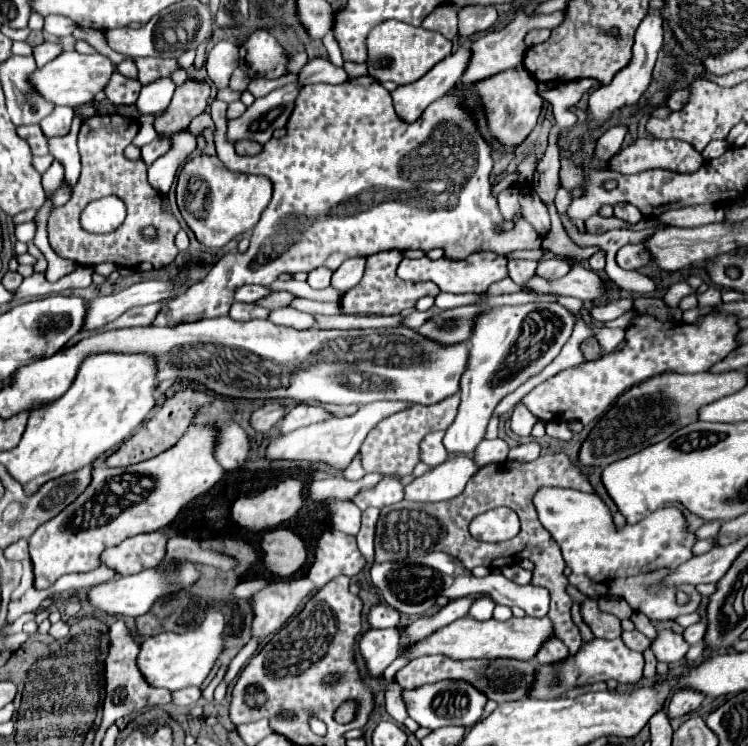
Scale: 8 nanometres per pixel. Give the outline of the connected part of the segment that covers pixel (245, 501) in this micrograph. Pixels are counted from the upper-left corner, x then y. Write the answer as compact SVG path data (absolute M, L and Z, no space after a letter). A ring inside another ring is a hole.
M287 478L279 482L277 486L271 486L259 492L257 496L243 496L235 500L235 504L231 506L231 520L239 528L245 528L251 532L263 532L263 530L271 530L279 526L281 522L297 516L303 506L305 506L305 482L301 478Z

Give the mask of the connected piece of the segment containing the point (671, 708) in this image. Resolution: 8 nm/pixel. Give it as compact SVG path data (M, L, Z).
M679 690L673 694L673 698L667 706L667 718L675 720L689 712L695 712L701 702L703 702L703 694L693 692L693 690Z

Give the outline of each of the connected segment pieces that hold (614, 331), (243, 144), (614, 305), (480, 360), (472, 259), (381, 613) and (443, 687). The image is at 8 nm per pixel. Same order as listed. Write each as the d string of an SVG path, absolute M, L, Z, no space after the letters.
M583 306L581 308L581 314L585 318L585 322L593 332L595 333L595 338L602 347L602 355L609 354L613 352L616 347L624 340L626 329L624 328L608 328L606 326L596 326L591 323L591 315L589 310Z
M241 140L241 142L235 142L235 150L237 154L241 156L253 156L253 154L259 154L261 152L261 144L259 142L249 142L249 140Z
M619 298L619 300L607 302L603 306L595 306L591 310L591 314L597 322L609 322L609 320L623 316L629 310L634 310L633 302L633 298Z
M525 304L525 306L499 306L489 308L485 314L477 316L475 320L475 332L469 340L469 360L465 366L465 374L461 376L461 404L455 422L445 432L443 444L447 452L469 452L475 450L477 444L485 438L487 424L493 416L495 406L513 390L517 390L523 382L527 382L531 376L539 374L563 348L563 344L569 340L573 330L573 316L561 306L561 304Z
M489 252L471 254L469 258L463 258L463 260L457 260L457 262L453 262L449 258L431 260L429 256L423 256L423 258L405 257L399 263L396 273L399 278L405 281L425 282L430 280L435 282L443 292L451 292L451 294L485 292L493 282L499 282L499 280L509 276L509 272L507 272L507 258L499 256L499 254L489 254Z
M387 604L373 606L367 616L367 622L371 628L393 628L393 626L399 626L399 620L401 620L401 614Z
M453 680L435 682L435 684L429 684L429 686L421 686L417 690L405 690L403 698L407 702L409 716L419 726L429 728L429 730L435 730L435 728L441 728L441 726L471 728L473 724L477 724L481 720L483 708L487 704L485 694L475 690L471 684L467 684L467 682L453 682Z

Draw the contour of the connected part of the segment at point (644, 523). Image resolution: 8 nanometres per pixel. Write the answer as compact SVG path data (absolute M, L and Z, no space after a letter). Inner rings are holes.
M541 488L533 502L541 524L559 544L563 560L571 568L569 582L585 596L621 596L629 602L629 606L633 606L635 612L643 612L649 620L673 620L679 614L691 614L699 608L701 594L695 590L695 586L665 586L665 578L693 556L691 548L697 542L695 532L687 530L685 514L679 508L659 508L637 524L617 528L611 510L597 494L565 488ZM677 590L683 590L691 596L687 606L679 606L675 602Z

